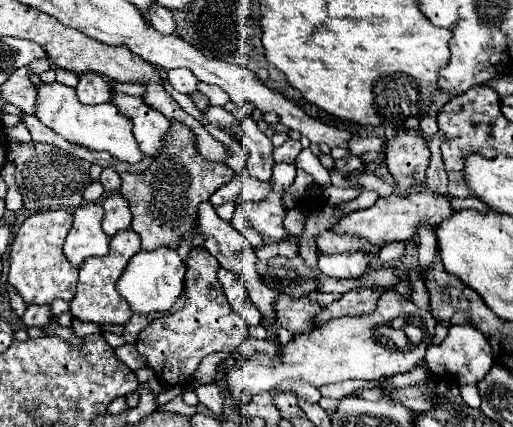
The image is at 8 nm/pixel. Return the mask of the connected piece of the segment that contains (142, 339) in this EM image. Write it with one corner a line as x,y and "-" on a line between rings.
196,246
188,252
186,268
186,306
174,314
152,320
138,334
136,342
138,352
148,360
148,366
152,366
164,386
186,386
204,356
212,352
234,352
248,336
248,326
228,304
218,284
218,260
214,260
206,248

